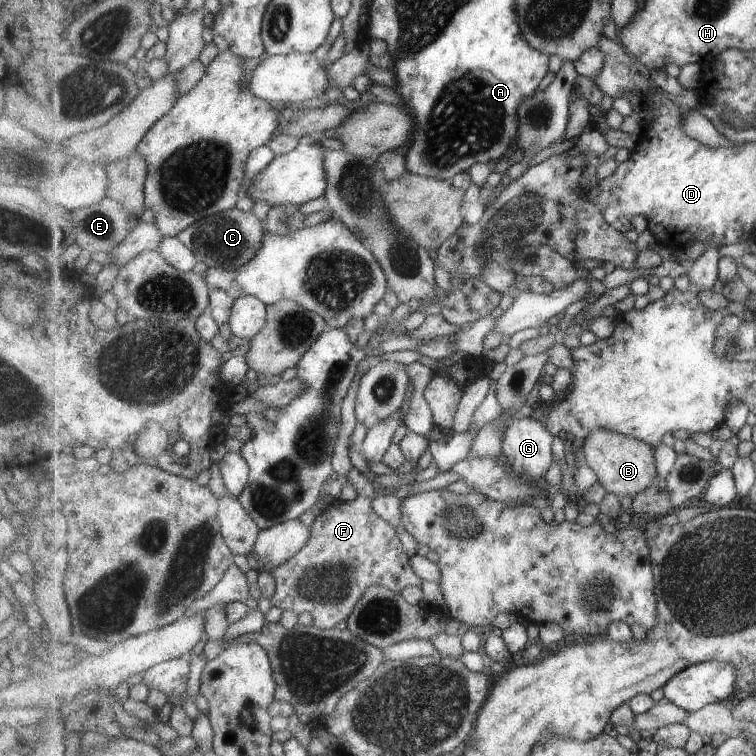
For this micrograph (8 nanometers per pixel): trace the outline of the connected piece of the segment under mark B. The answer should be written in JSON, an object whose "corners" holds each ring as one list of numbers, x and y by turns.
{"corners":[[595,428,582,450,583,460,597,473,599,483,619,498,635,496,651,488,657,478,655,449,642,440,623,436,609,428]]}

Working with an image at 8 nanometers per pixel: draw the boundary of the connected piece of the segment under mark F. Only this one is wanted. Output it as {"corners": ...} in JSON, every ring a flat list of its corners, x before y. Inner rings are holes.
{"corners":[[355,467,350,469,348,476,358,495,352,501,339,500,326,505,312,521,313,534,307,546,279,568,269,570,276,580,276,591,271,599,271,606,277,606,281,610,292,610,297,615,308,612,313,625,327,630,335,629,339,622,349,619,355,606,369,588,385,586,397,593,409,586,423,588,423,579,415,572,411,556,405,554,405,548,395,532,395,527,387,520,383,520,372,506,375,498,373,494,377,494,377,490,373,492,373,484]]}

